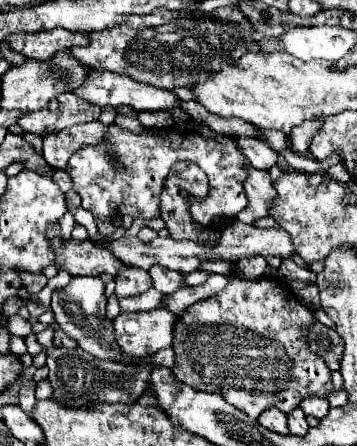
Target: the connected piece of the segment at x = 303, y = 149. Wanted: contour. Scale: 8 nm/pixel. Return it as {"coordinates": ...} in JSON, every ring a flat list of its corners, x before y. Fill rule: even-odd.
{"coordinates":[[312,118,312,122,304,122,304,124,300,124,300,126,294,126,294,128,292,128,292,134,290,134,292,150,294,150,296,154,306,156,306,154,308,154,308,142,312,140,314,130,320,130,322,124,324,124,322,118]]}

